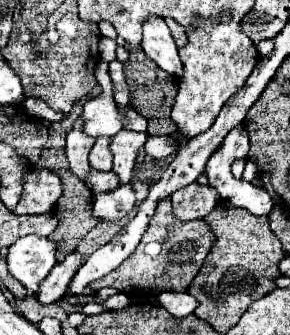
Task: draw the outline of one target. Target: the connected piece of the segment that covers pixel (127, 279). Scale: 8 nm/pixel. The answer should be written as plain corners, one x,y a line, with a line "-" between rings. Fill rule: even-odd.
170,197
162,199
156,207
156,213
136,247
136,251
112,273
90,283
96,291
102,287
116,287
120,293
126,293
132,299
152,297
156,299
164,291
186,291
192,279
198,275
206,255
210,253
216,237
204,219
180,221
172,213

